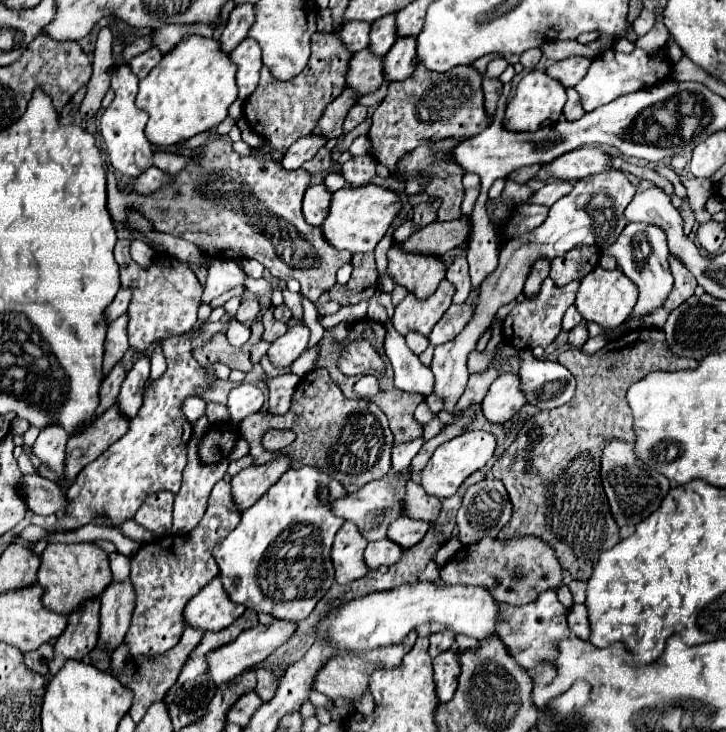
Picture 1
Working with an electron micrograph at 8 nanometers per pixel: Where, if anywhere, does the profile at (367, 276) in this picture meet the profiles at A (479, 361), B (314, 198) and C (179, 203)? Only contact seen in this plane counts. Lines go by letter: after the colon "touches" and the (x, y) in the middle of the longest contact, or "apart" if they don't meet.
A: apart
B: apart
C: touches (336, 302)

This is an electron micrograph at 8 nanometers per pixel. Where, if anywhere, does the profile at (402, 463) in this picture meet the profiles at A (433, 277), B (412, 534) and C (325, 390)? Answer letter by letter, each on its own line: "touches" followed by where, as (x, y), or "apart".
A: apart
B: apart
C: touches (391, 457)

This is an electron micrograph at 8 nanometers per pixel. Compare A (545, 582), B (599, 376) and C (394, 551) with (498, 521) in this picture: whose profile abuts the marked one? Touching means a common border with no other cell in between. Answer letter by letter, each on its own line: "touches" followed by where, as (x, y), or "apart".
A: touches (480, 539)
B: touches (508, 498)
C: apart

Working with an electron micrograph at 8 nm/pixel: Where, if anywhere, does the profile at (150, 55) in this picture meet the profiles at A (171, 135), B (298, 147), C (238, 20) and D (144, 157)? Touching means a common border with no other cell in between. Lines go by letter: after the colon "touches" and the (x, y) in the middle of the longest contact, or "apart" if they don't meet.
A: touches (153, 68)
B: apart
C: apart
D: touches (133, 72)

